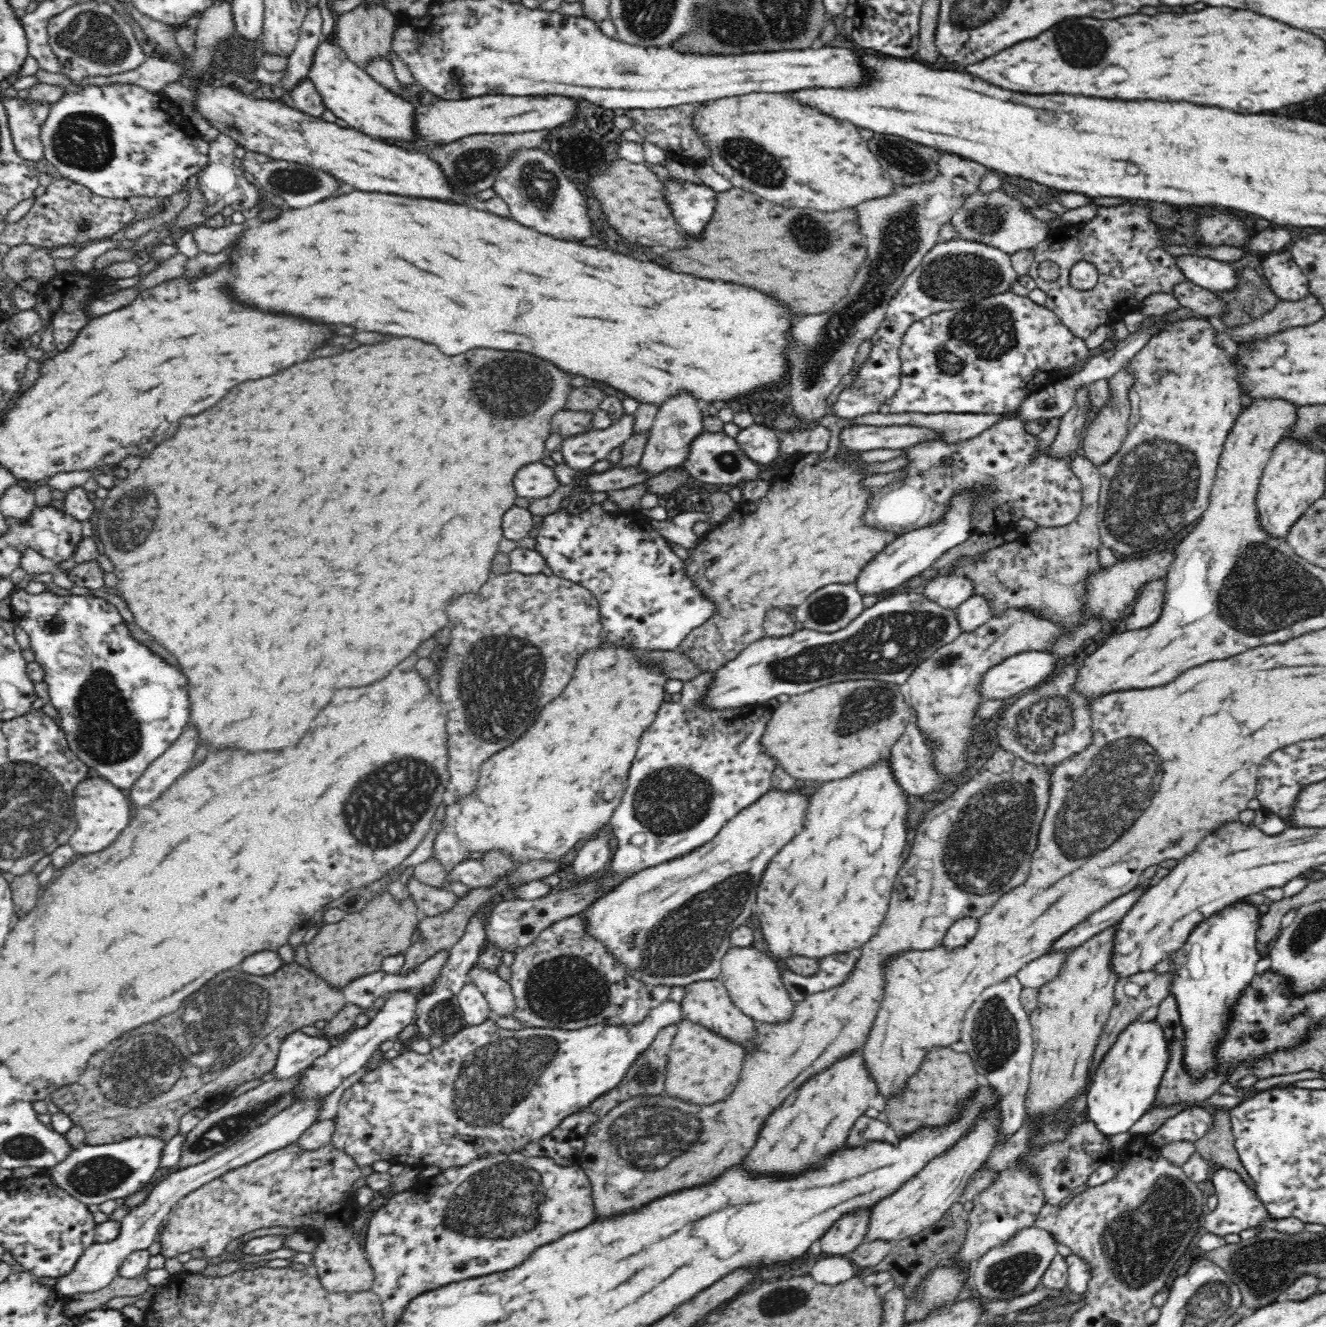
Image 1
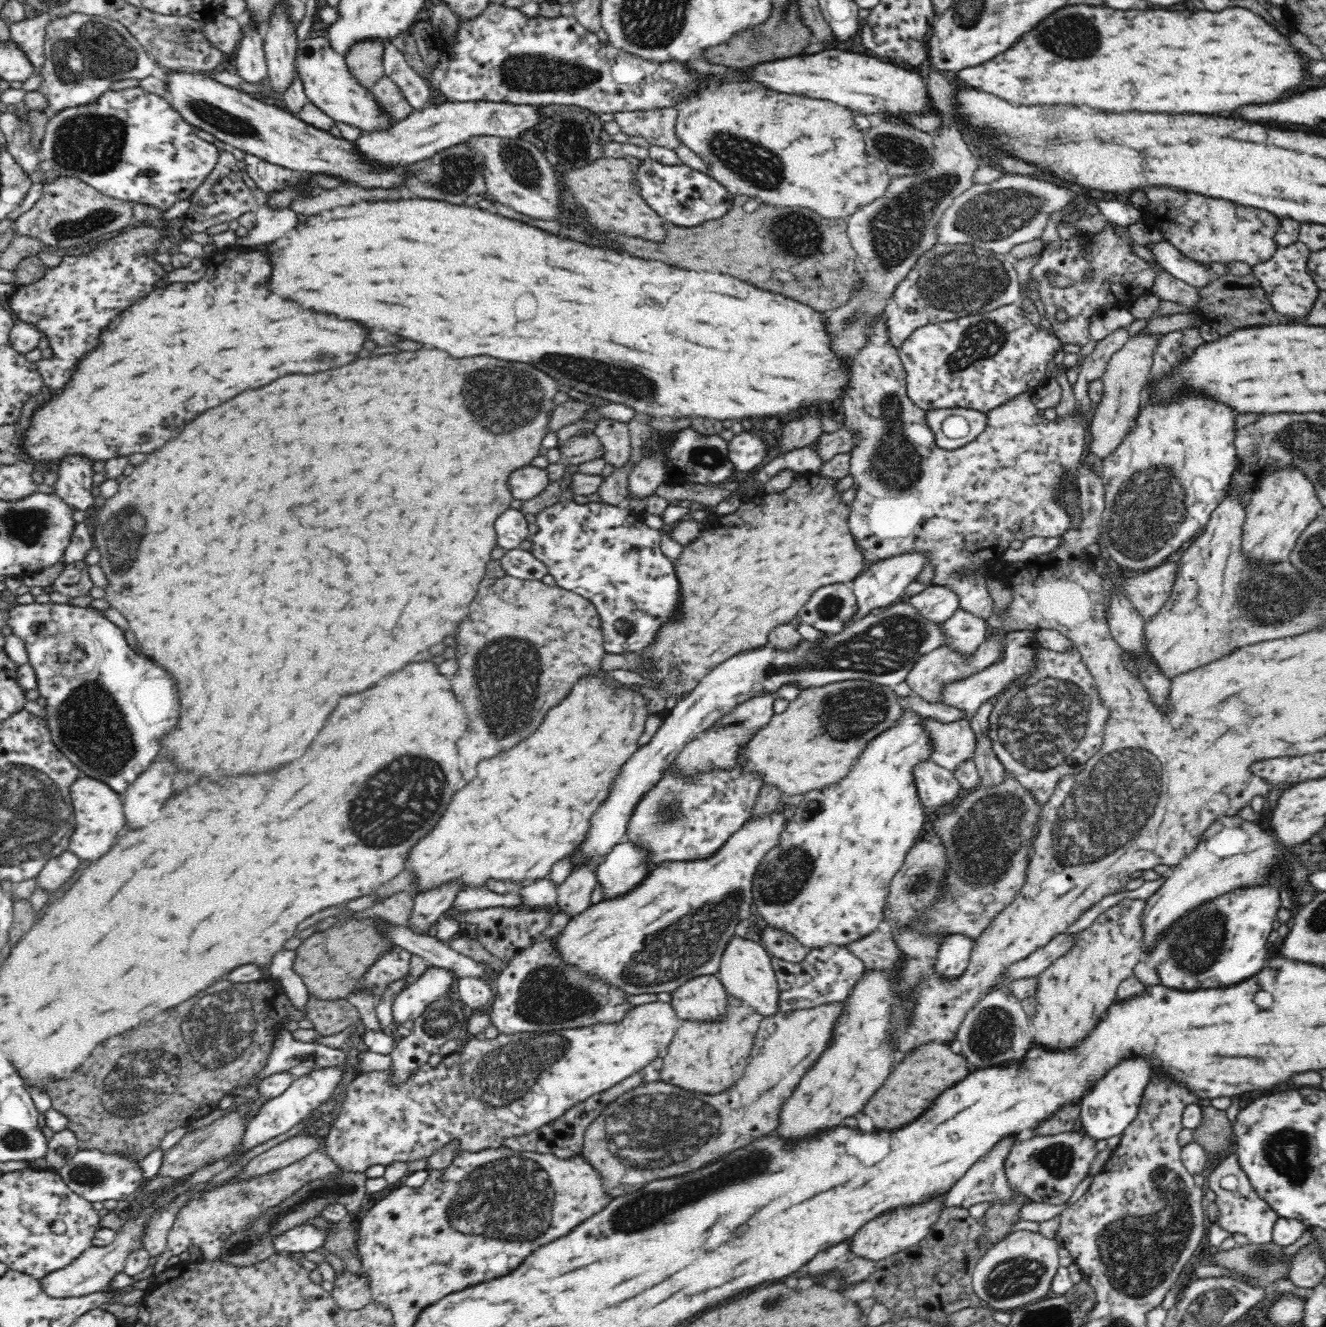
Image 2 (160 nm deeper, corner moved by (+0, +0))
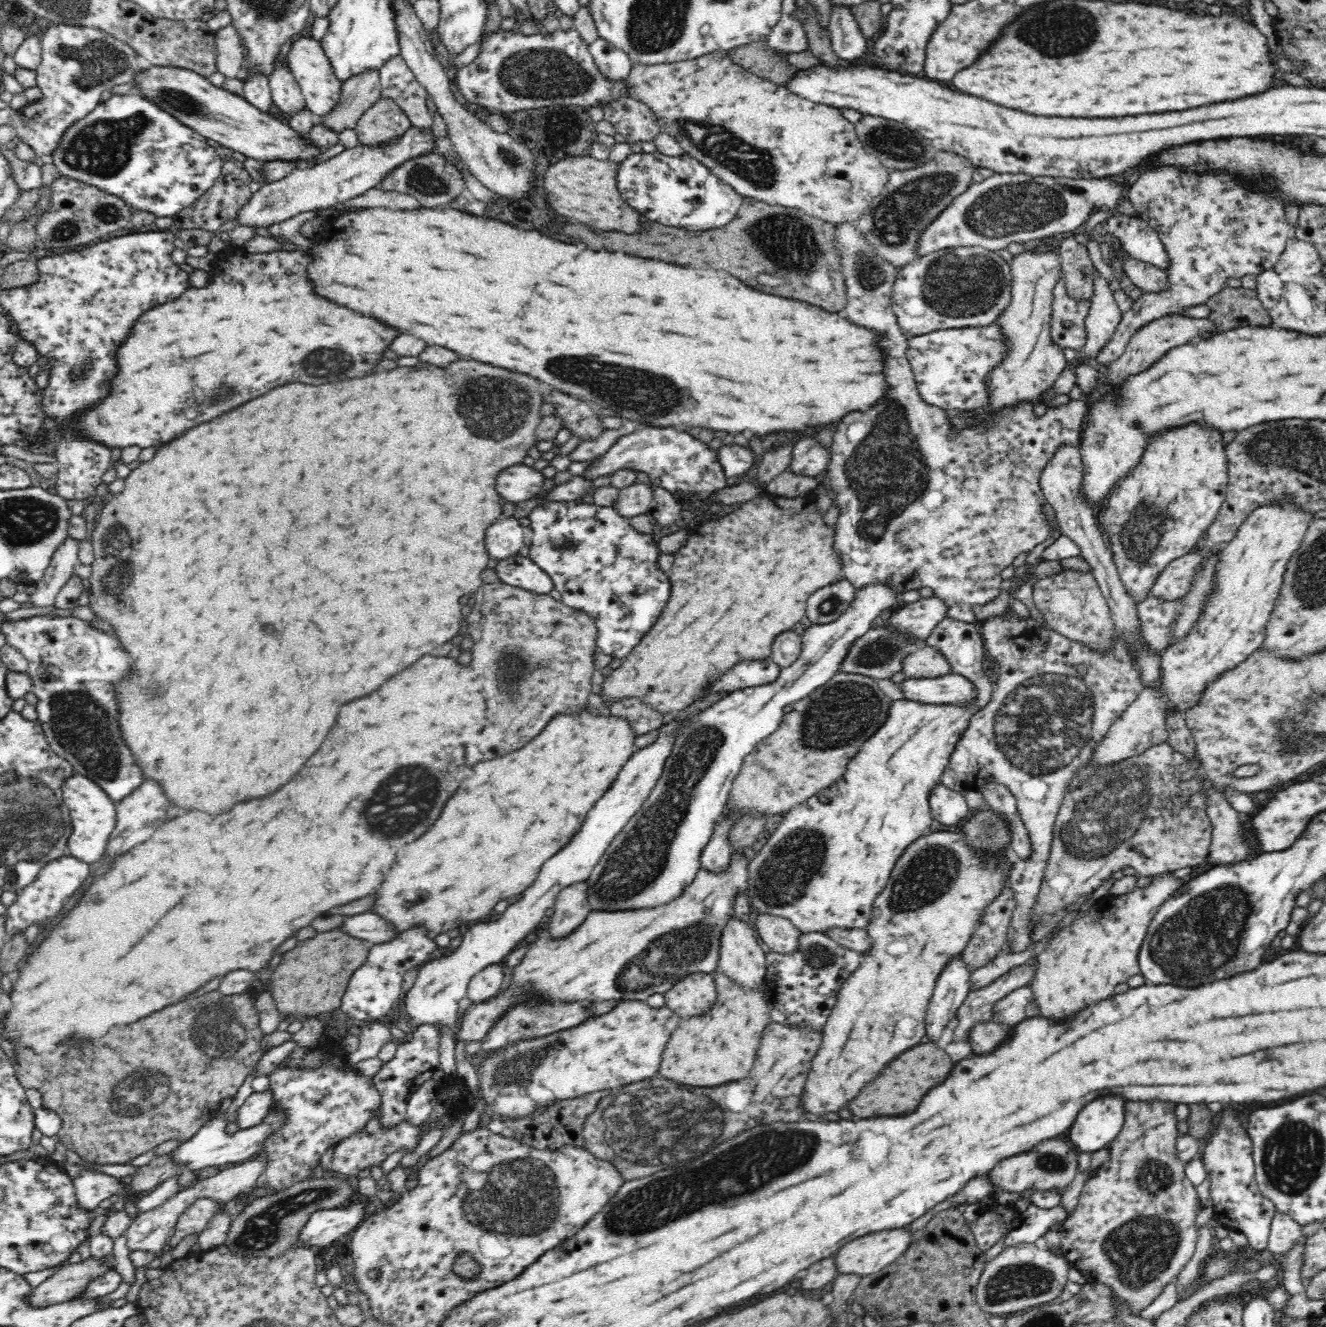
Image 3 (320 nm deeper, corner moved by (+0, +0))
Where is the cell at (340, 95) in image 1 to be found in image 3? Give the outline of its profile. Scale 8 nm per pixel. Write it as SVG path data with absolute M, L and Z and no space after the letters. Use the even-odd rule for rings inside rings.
M295 38L285 61L288 71L292 73L292 78L296 79L303 97L306 99L306 108L318 116L328 114L340 100L342 83L336 80L332 65L320 42L312 38Z

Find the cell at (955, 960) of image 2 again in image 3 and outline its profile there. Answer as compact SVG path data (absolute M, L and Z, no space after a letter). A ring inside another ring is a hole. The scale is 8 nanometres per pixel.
M959 956L940 973L925 1016L925 1032L929 1040L936 1043L942 1031L957 1017L970 992L970 973Z

